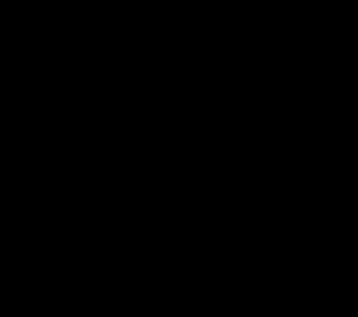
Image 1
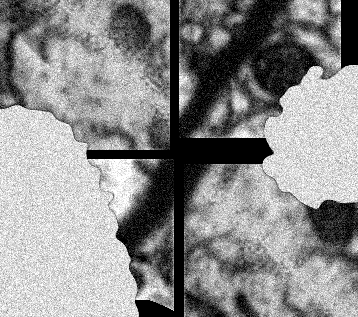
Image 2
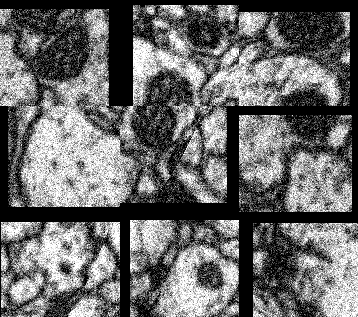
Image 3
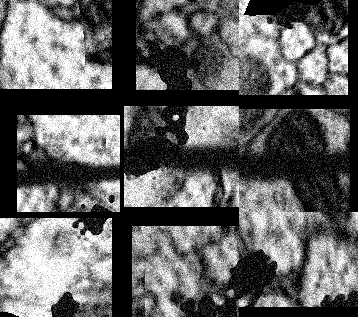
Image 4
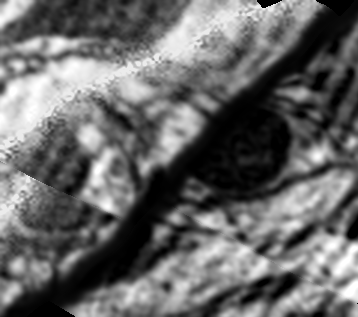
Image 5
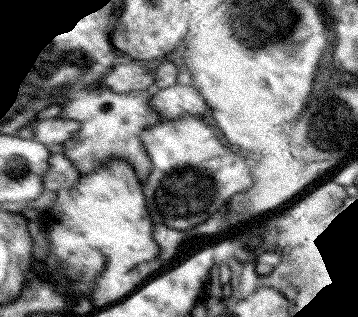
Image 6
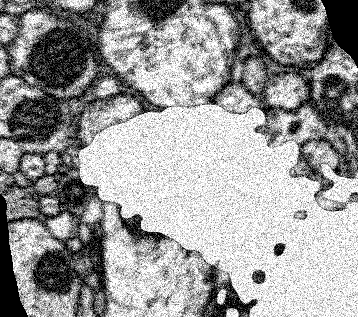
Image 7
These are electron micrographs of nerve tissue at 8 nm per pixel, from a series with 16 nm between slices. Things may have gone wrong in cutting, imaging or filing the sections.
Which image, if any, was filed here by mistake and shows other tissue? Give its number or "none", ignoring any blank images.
5

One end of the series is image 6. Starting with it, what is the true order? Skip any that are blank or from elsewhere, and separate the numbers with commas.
6, 4, 2, 7, 3

